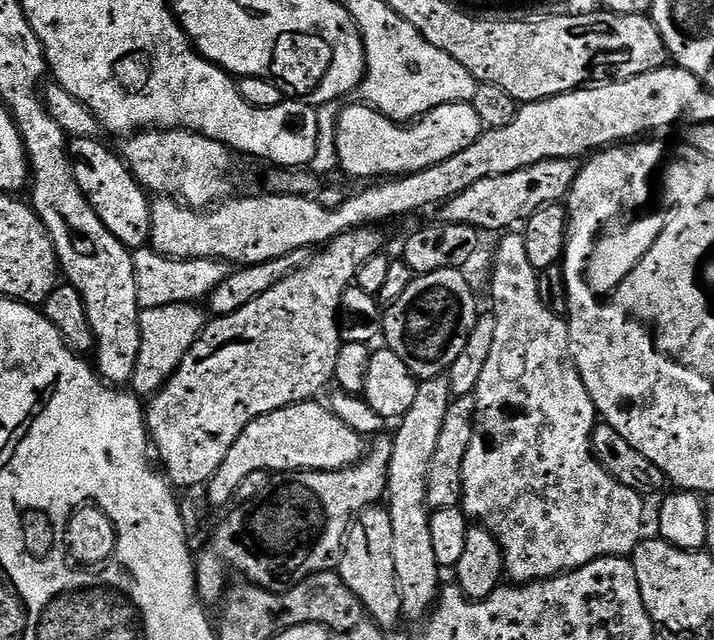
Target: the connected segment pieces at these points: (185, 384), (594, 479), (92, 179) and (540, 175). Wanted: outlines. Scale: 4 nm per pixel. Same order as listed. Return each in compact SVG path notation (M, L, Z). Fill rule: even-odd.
M361 226L333 237L315 253L317 256L313 260L311 257L303 266L289 272L237 312L216 316L205 323L164 387L146 404L150 443L159 463L160 460L164 463L163 471L169 484L177 489L203 485L211 480L230 446L249 422L279 408L319 397L324 383L333 379L334 362L338 362L342 343L338 313L342 294L353 283L356 271L383 249L380 247L384 240L374 229Z
M504 234L499 237L500 245L496 248L496 257L492 260L492 316L491 326L494 330L494 338L492 339L492 345L490 346L490 358L486 358L486 364L482 366L482 372L476 382L476 391L474 393L474 399L476 401L476 413L474 415L474 423L472 425L472 437L470 438L470 444L466 446L466 454L464 461L462 462L462 468L460 470L460 495L462 497L462 511L465 516L468 517L469 521L475 522L479 527L485 528L488 533L492 535L498 542L500 547L500 553L504 556L504 570L507 579L515 582L516 584L530 584L534 580L548 580L551 576L558 576L565 572L572 572L575 568L581 568L586 566L590 562L594 562L598 558L603 556L622 556L625 558L631 557L633 550L636 549L637 544L642 539L642 533L640 531L644 528L644 504L646 504L645 497L641 496L639 492L630 490L626 486L622 486L622 482L618 482L612 475L601 466L592 457L592 431L596 428L598 423L598 413L594 402L590 398L590 394L586 390L586 386L582 382L580 377L580 371L578 366L574 362L572 357L572 343L568 337L568 321L563 315L556 315L546 308L542 304L541 299L538 296L538 270L530 262L529 256L526 255L526 242L524 241L523 235L516 234L516 236L508 236L512 234Z
M77 136L67 141L68 165L72 168L74 182L78 182L86 202L90 202L94 214L98 214L98 218L102 218L102 226L106 226L106 230L110 230L110 234L114 234L114 238L118 238L129 250L145 247L150 240L152 220L149 193L140 187L140 183L132 175L132 171L128 169L128 165L124 163L123 159L113 149L112 153L106 145L99 144L98 141L99 139L91 136Z
M572 158L542 160L508 174L498 174L466 186L458 195L451 196L442 205L443 223L469 224L470 227L485 233L508 230L511 224L519 225L529 220L543 204L559 204L568 195L572 183L580 172L581 165ZM499 228L504 228L500 229Z

